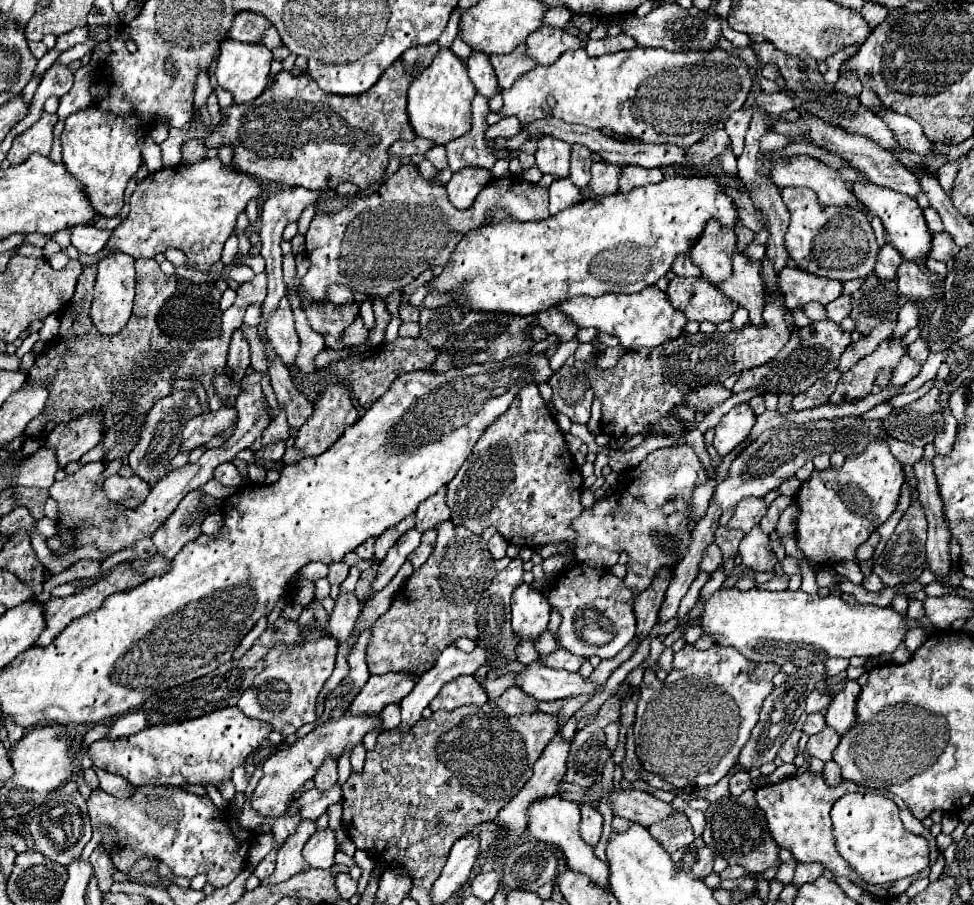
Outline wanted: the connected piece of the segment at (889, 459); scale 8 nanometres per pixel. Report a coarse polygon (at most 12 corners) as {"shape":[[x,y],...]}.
{"shape":[[882,440],[796,494],[798,548],[820,566],[896,510],[902,464]]}

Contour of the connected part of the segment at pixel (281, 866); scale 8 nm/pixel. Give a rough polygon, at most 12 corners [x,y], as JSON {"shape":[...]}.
{"shape":[[302,820],[278,850],[276,870],[266,884],[284,882],[304,870],[306,840],[314,820]]}

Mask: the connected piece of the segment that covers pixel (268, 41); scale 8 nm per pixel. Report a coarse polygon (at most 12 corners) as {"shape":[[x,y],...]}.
{"shape":[[274,26],[264,34],[264,46],[268,50],[280,48],[282,40]]}

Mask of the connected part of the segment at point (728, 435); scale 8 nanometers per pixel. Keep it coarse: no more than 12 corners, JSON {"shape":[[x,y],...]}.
{"shape":[[748,402],[736,404],[714,428],[714,448],[732,452],[756,424]]}

